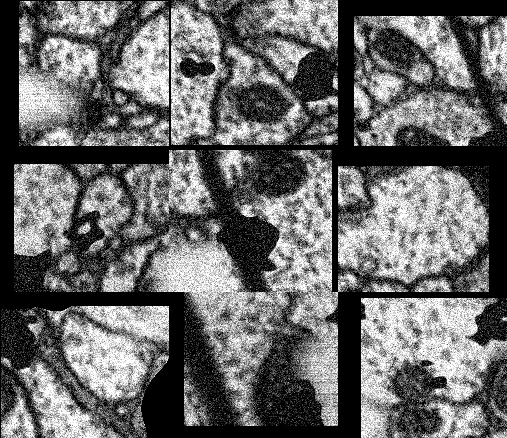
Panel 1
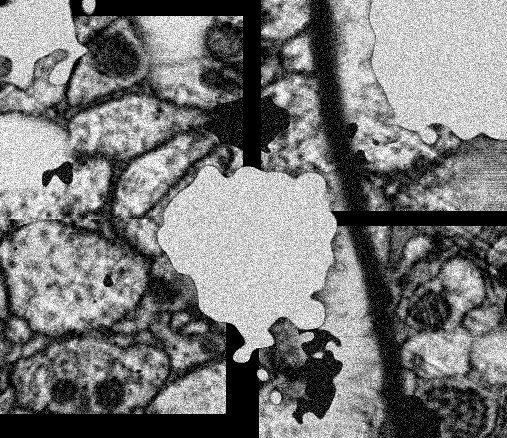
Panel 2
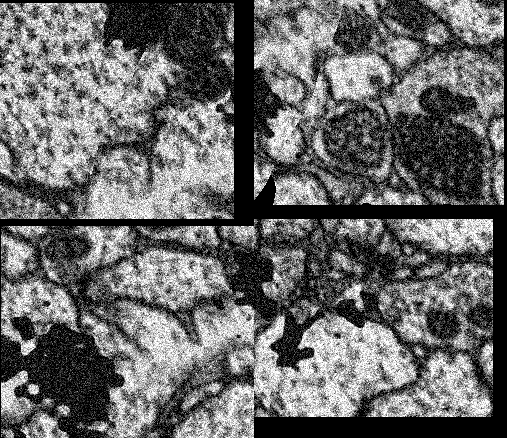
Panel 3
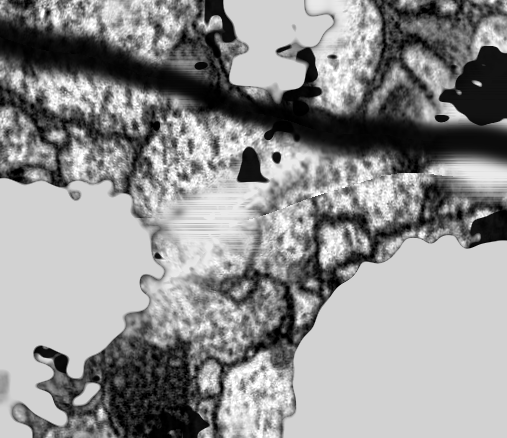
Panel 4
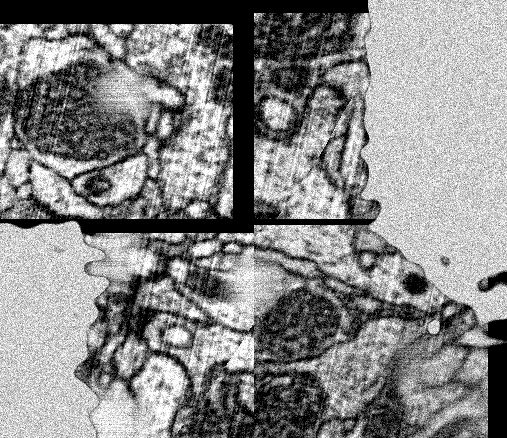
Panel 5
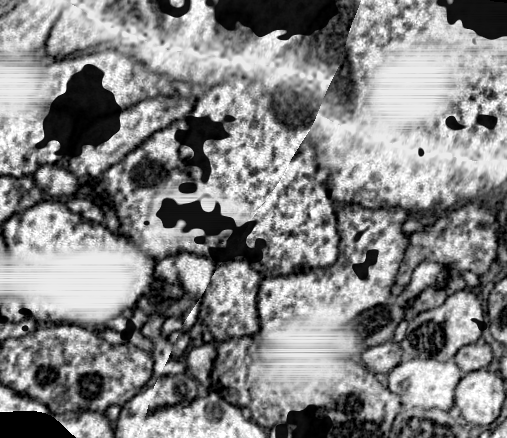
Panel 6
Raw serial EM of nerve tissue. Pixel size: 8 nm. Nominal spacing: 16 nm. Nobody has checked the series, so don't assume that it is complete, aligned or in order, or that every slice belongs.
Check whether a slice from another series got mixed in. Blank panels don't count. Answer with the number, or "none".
5

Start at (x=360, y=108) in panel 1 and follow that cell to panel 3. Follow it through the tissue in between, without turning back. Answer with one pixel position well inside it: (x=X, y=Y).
(x=354, y=77)

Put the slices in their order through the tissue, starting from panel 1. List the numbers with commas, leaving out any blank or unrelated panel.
1, 3, 2, 6, 4

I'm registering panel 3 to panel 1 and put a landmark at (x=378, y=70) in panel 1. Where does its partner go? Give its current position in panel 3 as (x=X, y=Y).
(x=394, y=36)

